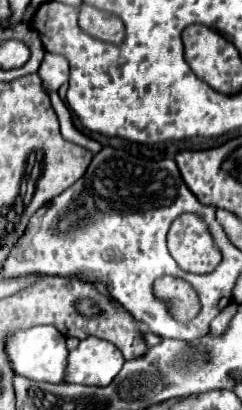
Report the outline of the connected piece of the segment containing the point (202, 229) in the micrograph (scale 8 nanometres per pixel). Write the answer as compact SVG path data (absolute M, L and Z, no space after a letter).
M184 213L172 223L168 251L184 271L192 273L212 273L220 263L220 249L208 225L196 213Z

